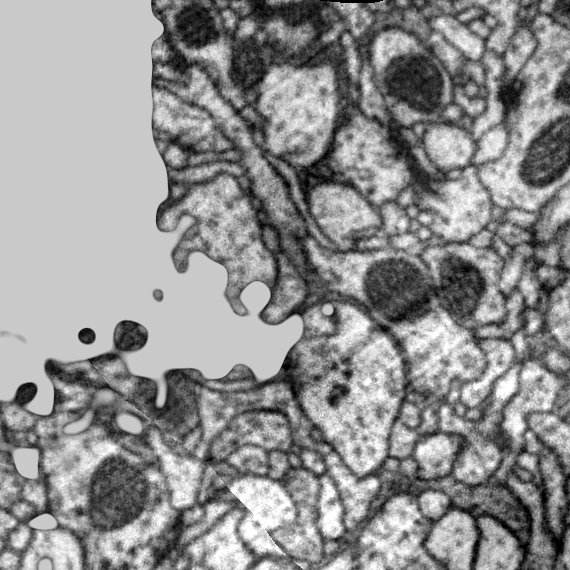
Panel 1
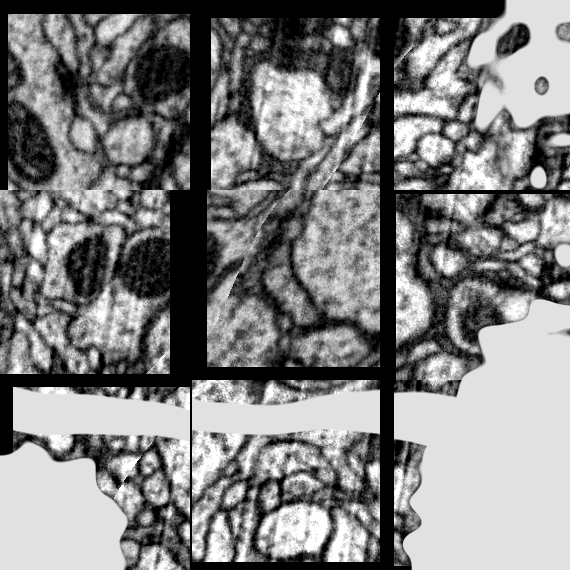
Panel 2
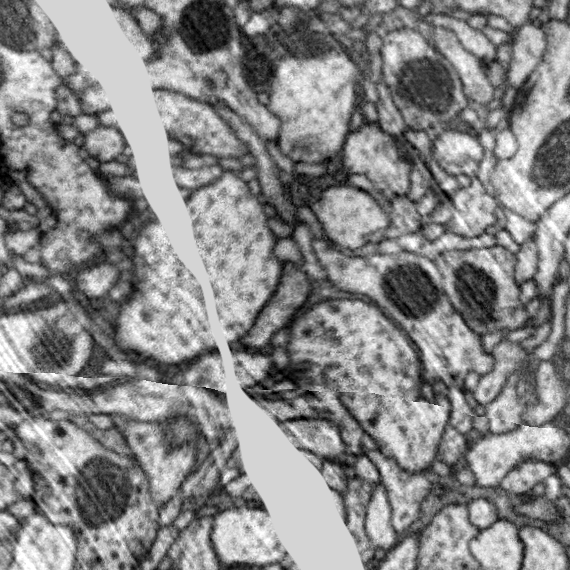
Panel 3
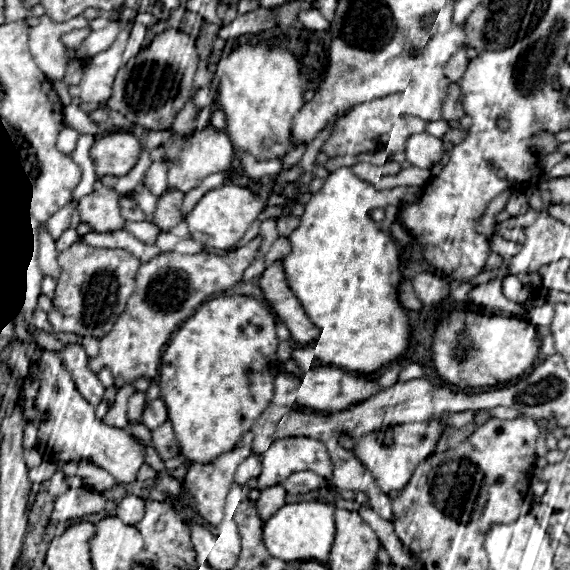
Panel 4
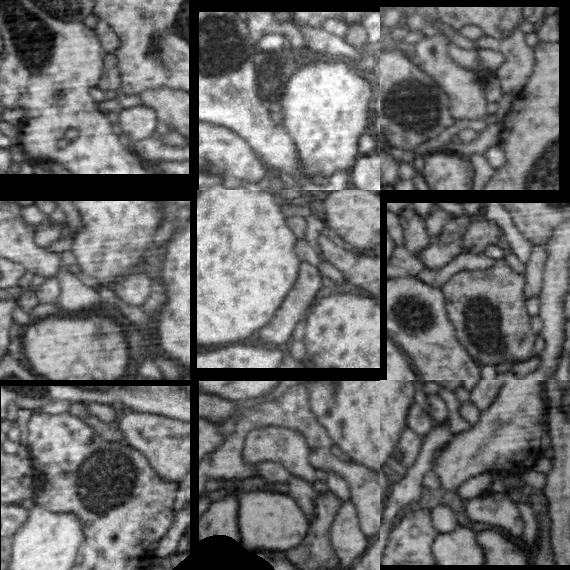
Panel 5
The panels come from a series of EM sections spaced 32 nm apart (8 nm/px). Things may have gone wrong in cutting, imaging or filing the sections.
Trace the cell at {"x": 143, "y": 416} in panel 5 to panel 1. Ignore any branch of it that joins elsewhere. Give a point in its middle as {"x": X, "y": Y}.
{"x": 183, "y": 474}

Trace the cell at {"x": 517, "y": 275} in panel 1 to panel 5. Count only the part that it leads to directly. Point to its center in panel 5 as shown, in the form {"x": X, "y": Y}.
{"x": 534, "y": 268}

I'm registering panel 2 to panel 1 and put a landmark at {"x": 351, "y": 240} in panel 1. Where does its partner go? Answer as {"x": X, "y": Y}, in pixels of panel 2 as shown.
{"x": 235, "y": 206}

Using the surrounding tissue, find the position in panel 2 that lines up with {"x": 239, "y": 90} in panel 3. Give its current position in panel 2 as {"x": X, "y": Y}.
{"x": 357, "y": 97}

